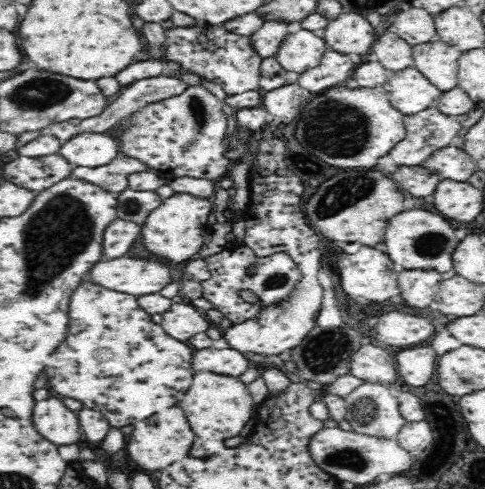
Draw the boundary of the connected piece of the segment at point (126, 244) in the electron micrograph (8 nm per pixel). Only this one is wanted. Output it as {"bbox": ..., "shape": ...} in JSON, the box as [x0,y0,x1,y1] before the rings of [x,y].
{"bbox":[102,218,141,259],"shape":[[[115,218],[103,235],[102,252],[105,256],[102,259],[123,256],[131,248],[131,244],[139,238],[139,232],[141,227],[137,223]]]}

